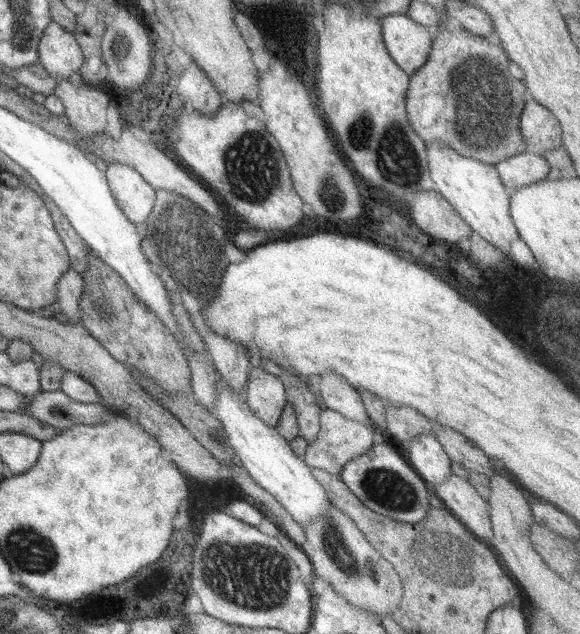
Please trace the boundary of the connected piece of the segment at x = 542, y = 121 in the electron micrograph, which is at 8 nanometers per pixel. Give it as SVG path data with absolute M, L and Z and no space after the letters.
M533 99L526 101L518 127L523 136L530 142L535 142L535 154L545 155L547 150L554 151L563 145L561 122L557 121L549 109Z

